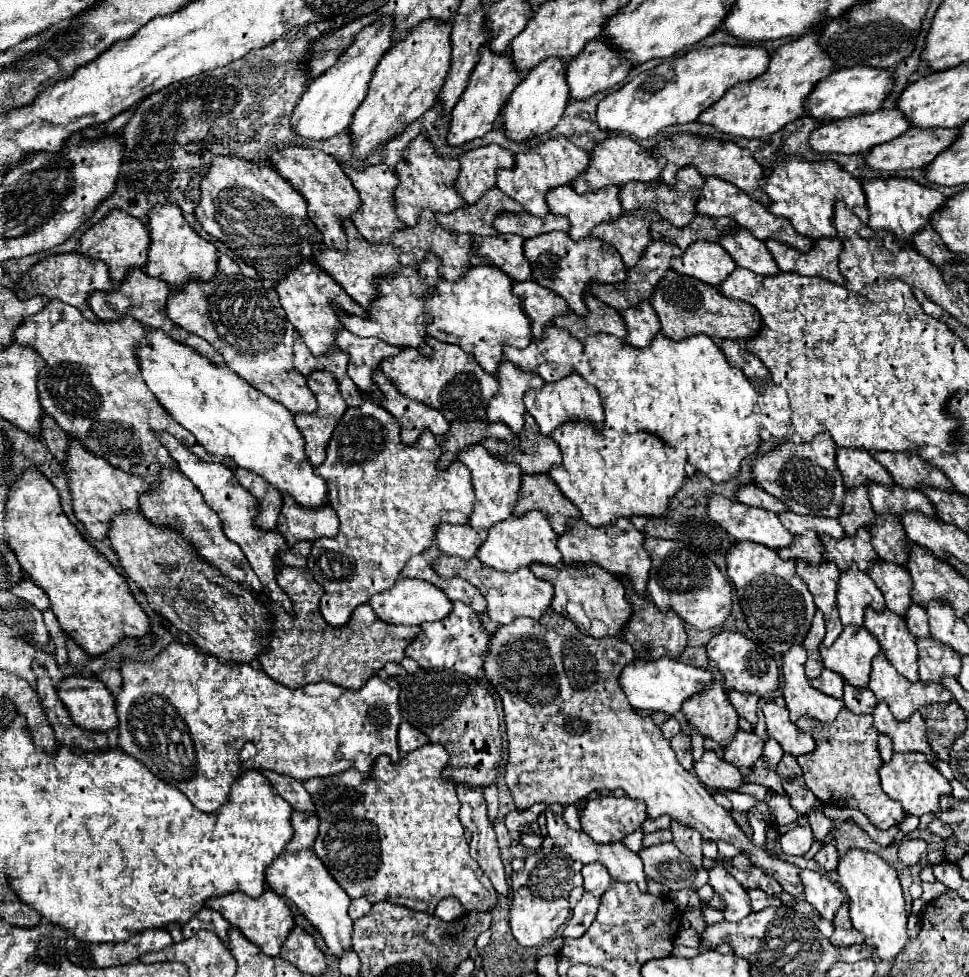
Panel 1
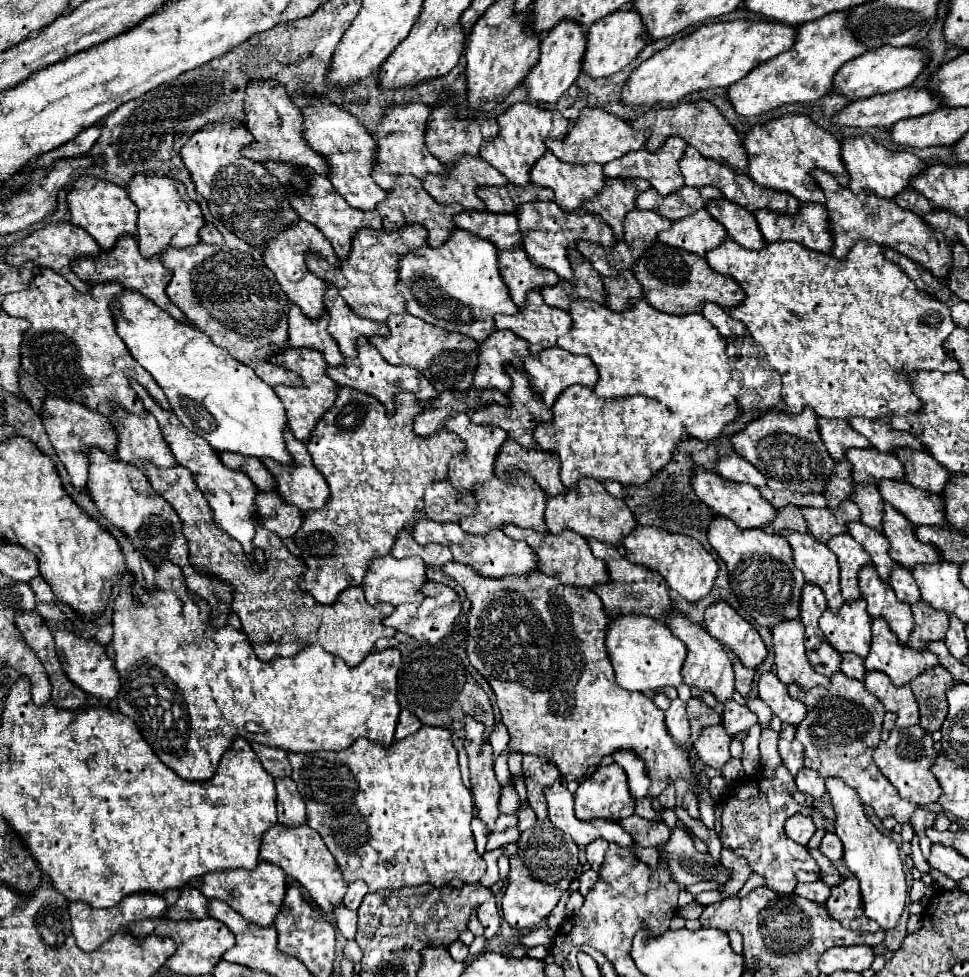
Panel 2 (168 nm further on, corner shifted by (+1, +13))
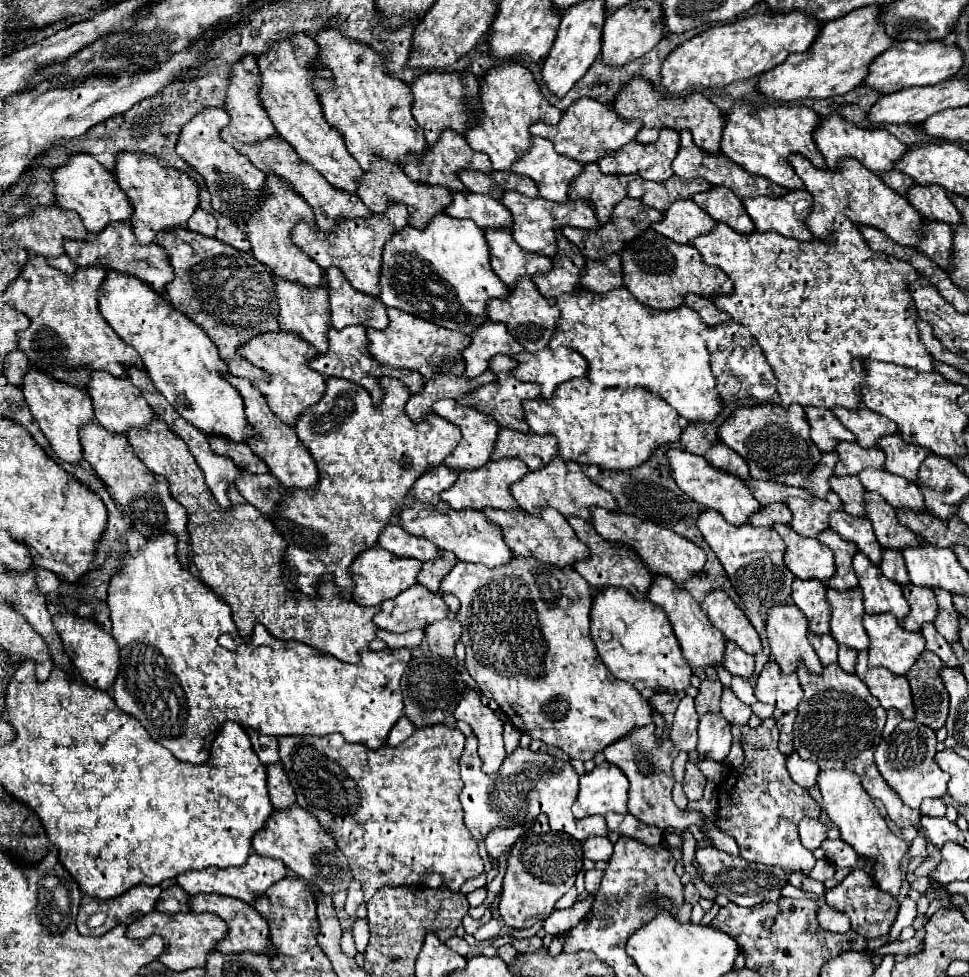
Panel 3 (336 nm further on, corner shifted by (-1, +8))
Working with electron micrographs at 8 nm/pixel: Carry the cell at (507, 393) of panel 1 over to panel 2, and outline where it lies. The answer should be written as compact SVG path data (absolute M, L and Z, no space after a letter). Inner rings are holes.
M495 331L479 345L479 367L475 371L475 389L499 389L509 395L511 377L507 365L515 359L529 357L529 345L521 337L507 331Z

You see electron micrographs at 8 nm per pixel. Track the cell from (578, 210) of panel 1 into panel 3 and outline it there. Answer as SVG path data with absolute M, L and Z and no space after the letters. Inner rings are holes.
M531 136L529 150L511 166L511 170L517 172L517 174L523 174L523 176L529 176L537 184L541 198L547 198L551 202L565 202L569 198L567 196L569 184L583 170L583 166L579 162L573 162L573 158L557 154L549 140L545 140L541 136Z

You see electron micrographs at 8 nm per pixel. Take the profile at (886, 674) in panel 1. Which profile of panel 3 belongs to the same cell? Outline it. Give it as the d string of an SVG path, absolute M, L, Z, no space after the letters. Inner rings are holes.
M865 614L863 626L869 634L869 666L883 666L893 674L905 674L925 650L921 632L907 632L897 618L885 614Z

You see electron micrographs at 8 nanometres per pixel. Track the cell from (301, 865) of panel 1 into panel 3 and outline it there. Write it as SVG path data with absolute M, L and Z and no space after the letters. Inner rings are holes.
M297 804L285 810L273 810L265 826L253 836L251 846L261 856L283 860L289 870L293 870L297 876L303 876L309 884L315 884L325 894L347 890L349 882L353 880L349 864L345 862L343 852L335 844L335 838L325 828L321 828L313 814Z

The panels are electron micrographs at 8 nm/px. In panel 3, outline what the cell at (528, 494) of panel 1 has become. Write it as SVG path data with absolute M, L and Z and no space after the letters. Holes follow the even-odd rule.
M501 428L497 434L495 450L491 460L501 458L519 458L523 460L529 470L539 470L545 462L551 462L557 456L557 440L553 434L533 434L533 432L517 432L511 428Z

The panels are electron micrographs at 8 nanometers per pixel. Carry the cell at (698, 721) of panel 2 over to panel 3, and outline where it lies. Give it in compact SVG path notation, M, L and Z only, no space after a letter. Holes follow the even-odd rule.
M705 678L699 686L699 694L695 698L695 706L699 714L707 714L707 712L719 712L719 698L721 698L721 690L723 684L719 680L711 680Z

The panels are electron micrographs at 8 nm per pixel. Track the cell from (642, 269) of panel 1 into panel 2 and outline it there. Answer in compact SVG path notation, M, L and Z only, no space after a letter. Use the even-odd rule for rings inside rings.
M631 211L625 217L625 239L619 241L617 245L613 245L611 249L603 249L599 245L591 245L589 241L577 241L577 251L599 271L601 277L619 277L623 273L623 269L633 269L633 265L639 261L639 257L643 255L643 251L649 249L649 245L653 245L659 237L661 231L671 229L671 221L659 217L657 213L647 213L647 211Z

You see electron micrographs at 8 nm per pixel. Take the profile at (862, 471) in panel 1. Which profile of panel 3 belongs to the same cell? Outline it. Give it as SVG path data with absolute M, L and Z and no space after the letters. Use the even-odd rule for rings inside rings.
M805 406L803 410L811 428L809 436L821 452L833 452L837 442L855 440L853 434L845 426L841 426L841 422L837 422L831 410L817 408L817 406Z

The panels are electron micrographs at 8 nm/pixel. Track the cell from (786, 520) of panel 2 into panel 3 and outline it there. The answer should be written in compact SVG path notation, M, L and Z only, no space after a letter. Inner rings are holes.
M769 504L761 506L755 514L749 516L751 526L773 526L775 522L789 524L791 522L791 510L785 504Z

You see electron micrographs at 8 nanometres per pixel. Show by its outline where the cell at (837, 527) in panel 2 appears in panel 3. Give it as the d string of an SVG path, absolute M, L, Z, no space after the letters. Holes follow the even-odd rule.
M829 492L825 498L789 498L787 508L793 514L791 528L797 534L815 538L821 530L829 528L829 514L835 510L841 510L841 498L837 498L835 492Z

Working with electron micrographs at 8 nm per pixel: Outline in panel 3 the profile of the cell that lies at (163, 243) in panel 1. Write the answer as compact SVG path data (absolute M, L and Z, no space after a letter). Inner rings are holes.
M119 152L115 160L115 180L127 194L133 206L131 226L141 244L155 240L157 232L167 228L185 226L195 208L199 206L199 184L189 174L169 166L165 160L141 154L141 152Z

